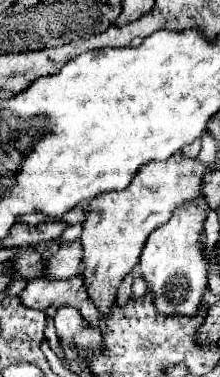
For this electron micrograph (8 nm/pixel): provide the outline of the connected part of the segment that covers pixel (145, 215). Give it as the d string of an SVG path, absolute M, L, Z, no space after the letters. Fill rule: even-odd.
M182 155L170 157L170 161L152 161L144 165L128 189L100 193L94 201L84 205L86 219L82 221L82 247L84 247L84 271L86 271L86 287L90 297L94 297L96 307L102 313L110 313L110 305L116 299L116 289L124 275L132 271L138 263L144 235L150 235L154 229L164 225L172 211L196 195L200 195L200 183L204 175L204 165L196 159L186 159Z

